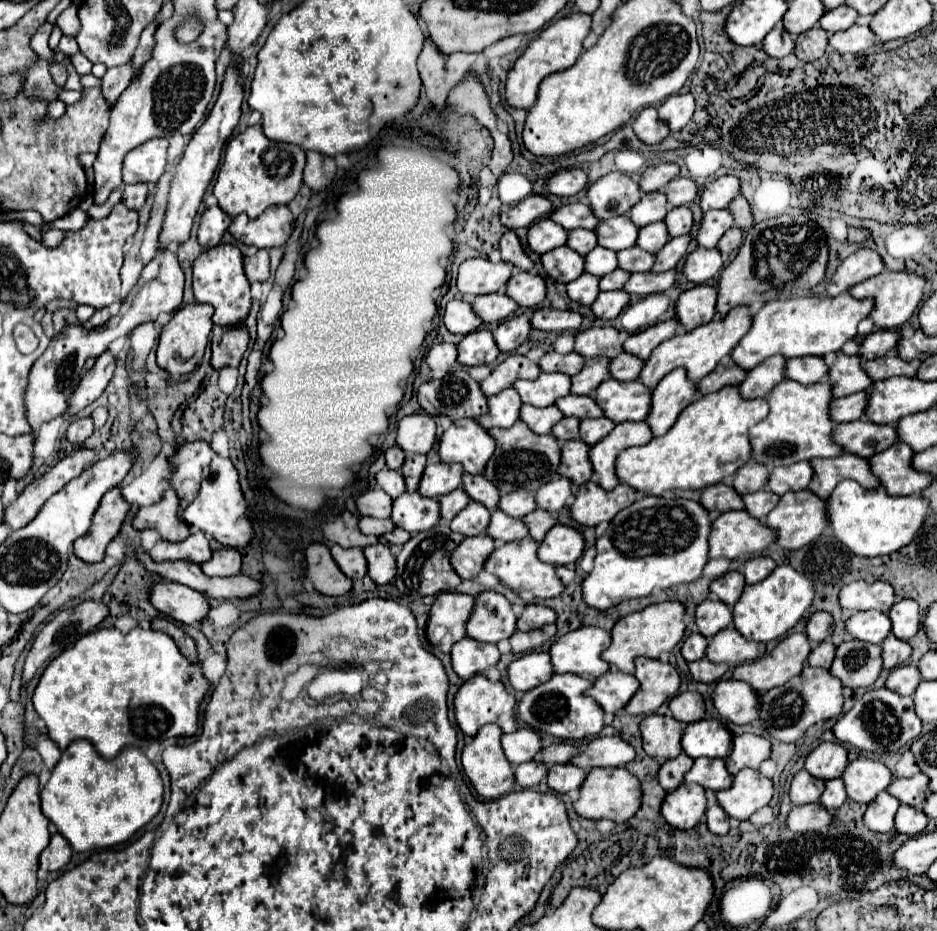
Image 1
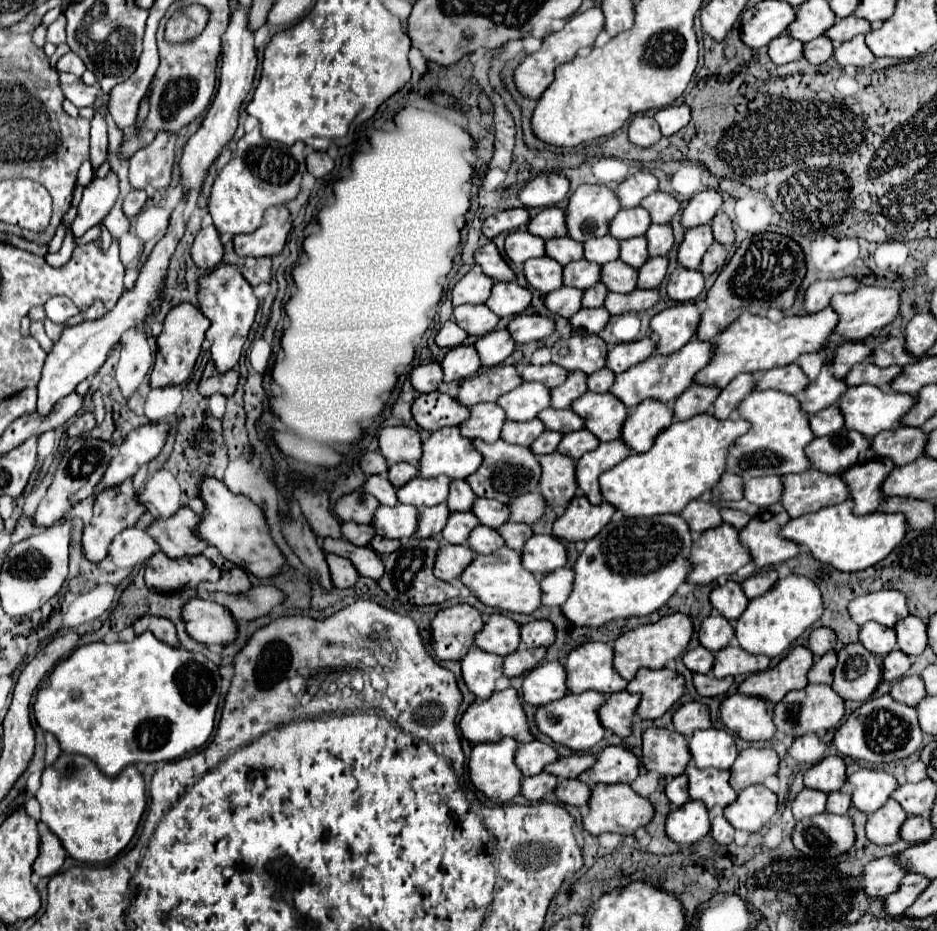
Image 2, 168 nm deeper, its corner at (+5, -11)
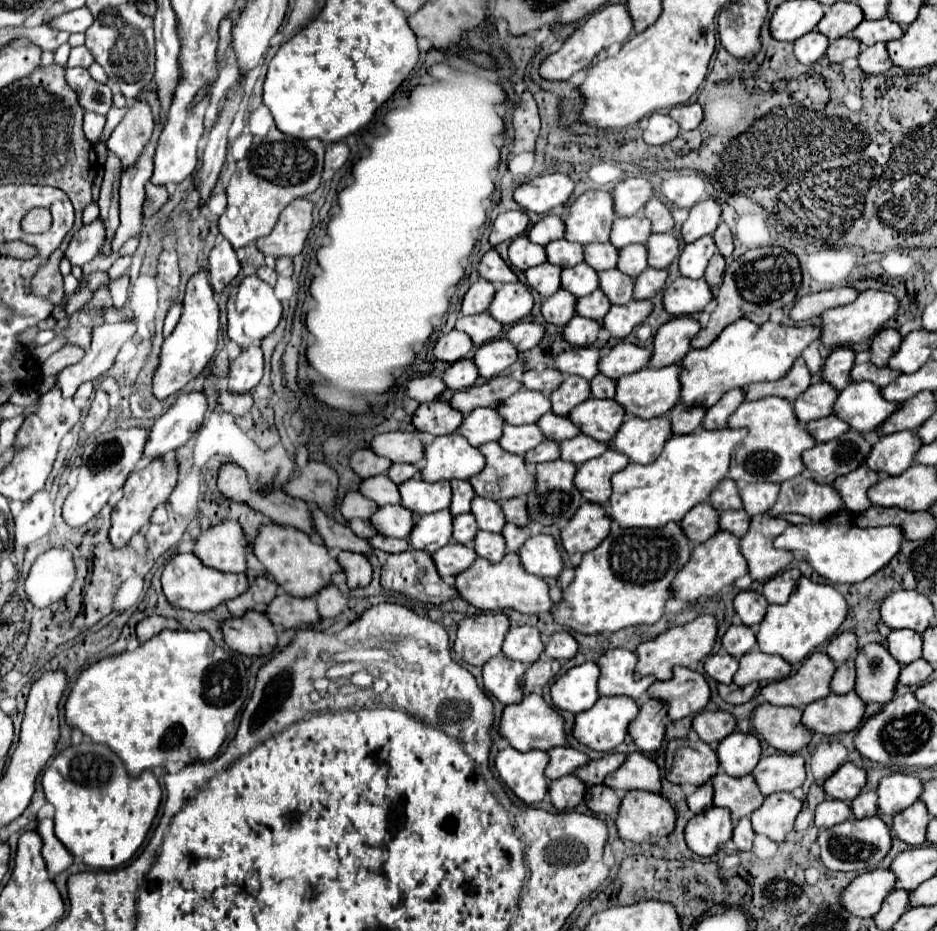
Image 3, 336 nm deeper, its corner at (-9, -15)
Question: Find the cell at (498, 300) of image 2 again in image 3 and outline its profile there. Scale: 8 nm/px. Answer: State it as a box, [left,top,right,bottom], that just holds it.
[488,283,534,325]

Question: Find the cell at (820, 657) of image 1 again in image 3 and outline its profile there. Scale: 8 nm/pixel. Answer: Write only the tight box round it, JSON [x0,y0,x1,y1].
[832,659,854,695]

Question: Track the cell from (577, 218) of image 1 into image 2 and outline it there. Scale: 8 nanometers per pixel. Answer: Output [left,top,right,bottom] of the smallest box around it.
[528,207,566,239]

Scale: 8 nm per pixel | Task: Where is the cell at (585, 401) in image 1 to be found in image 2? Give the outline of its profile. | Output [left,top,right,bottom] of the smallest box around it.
[538,409,584,433]

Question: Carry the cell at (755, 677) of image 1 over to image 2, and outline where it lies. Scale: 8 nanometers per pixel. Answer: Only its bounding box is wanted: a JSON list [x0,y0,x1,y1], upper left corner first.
[738,645,812,703]

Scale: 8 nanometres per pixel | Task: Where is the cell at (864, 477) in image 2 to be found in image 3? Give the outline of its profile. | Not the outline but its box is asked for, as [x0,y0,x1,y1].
[834,465,880,513]

